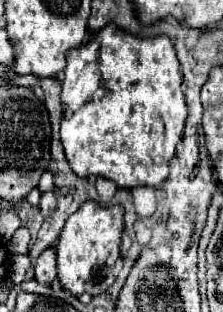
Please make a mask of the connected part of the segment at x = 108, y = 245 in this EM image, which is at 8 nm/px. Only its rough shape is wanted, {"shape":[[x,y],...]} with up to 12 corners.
{"shape":[[84,202],[60,234],[74,296],[114,282],[124,208]]}

